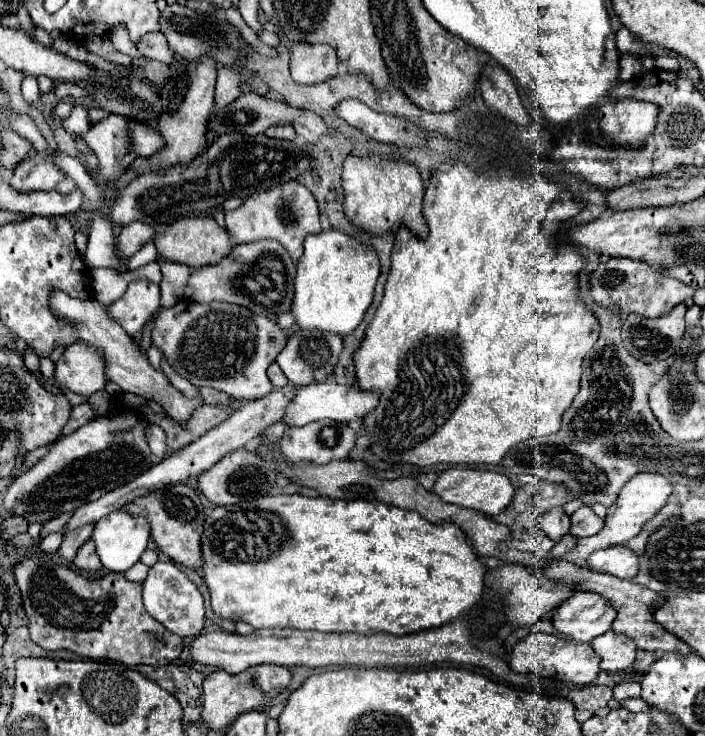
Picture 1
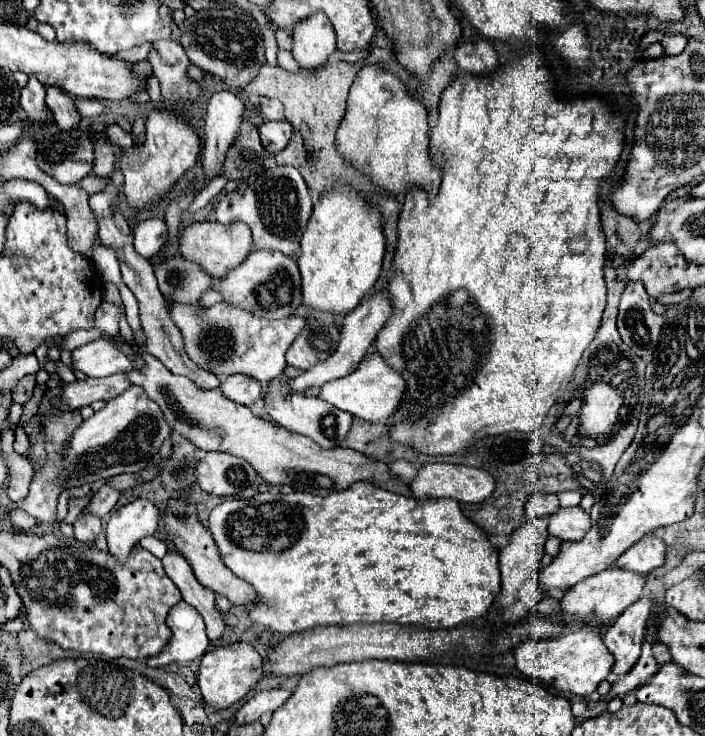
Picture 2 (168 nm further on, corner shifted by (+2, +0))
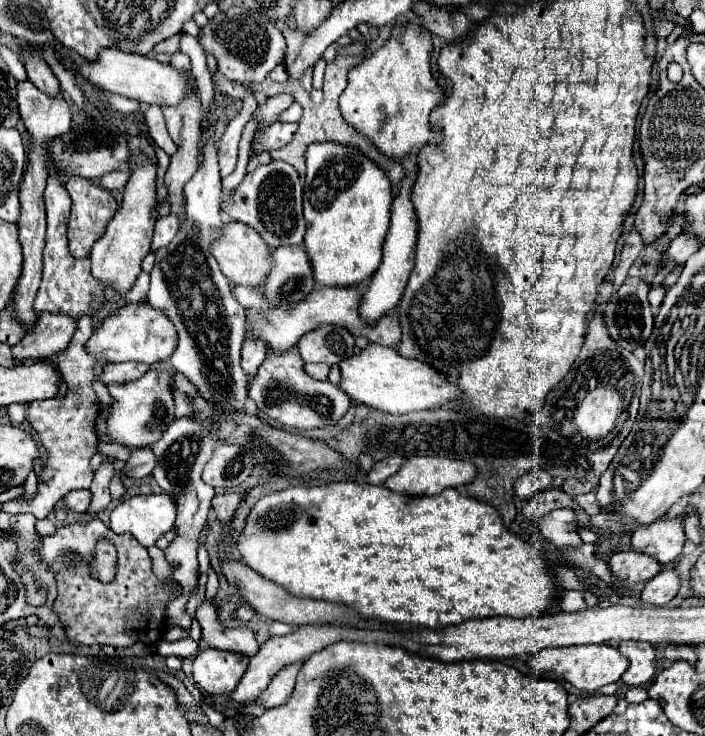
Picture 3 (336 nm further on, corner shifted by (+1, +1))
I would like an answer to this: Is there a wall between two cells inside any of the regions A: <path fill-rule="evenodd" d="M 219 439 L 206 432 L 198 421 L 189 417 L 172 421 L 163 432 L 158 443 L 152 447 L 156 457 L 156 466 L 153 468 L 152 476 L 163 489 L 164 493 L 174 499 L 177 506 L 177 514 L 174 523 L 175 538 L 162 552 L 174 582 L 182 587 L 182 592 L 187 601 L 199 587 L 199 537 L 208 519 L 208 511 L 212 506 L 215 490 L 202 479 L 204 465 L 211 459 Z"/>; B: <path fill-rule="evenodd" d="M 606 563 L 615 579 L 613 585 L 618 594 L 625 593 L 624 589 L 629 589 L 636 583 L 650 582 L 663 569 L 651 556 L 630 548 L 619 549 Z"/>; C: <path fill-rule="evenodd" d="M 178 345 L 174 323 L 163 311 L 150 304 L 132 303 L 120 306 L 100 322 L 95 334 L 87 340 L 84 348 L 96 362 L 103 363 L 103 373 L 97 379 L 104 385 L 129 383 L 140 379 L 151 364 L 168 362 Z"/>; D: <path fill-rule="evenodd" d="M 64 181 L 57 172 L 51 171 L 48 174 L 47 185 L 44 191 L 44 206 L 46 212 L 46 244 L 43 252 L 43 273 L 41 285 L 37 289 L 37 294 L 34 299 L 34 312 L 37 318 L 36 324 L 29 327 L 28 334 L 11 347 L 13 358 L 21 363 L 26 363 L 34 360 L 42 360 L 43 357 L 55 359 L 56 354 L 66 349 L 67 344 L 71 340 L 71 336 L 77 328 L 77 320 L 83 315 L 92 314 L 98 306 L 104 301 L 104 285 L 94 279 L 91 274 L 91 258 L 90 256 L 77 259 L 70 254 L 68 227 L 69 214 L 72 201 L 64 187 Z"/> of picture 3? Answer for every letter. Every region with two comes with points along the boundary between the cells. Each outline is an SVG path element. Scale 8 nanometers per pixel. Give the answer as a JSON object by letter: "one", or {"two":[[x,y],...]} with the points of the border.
{"A":"one","B":"one","C":{"two":[[104,365],[133,360],[145,362],[149,366]]},"D":{"two":[[37,319],[43,312],[47,311],[66,314],[76,320]]}}

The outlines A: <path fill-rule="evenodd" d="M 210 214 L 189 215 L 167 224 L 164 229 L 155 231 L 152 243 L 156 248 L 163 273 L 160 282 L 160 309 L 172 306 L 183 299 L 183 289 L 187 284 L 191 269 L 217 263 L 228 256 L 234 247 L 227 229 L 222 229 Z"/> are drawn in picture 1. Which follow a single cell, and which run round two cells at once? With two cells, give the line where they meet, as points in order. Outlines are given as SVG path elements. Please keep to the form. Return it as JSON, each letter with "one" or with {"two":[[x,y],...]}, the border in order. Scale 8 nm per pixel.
{"A":{"two":[[159,257],[170,261],[177,261],[190,269]]}}

